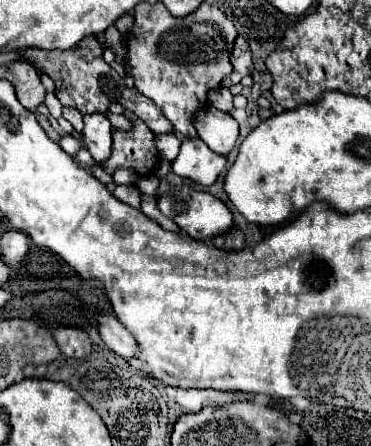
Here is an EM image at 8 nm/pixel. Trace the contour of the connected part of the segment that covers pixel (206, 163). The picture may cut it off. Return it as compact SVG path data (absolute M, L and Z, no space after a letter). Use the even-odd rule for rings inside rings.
M184 139L178 157L170 163L172 173L178 177L192 179L198 185L212 185L222 169L226 167L226 157L212 153L206 149L206 143L202 139Z

